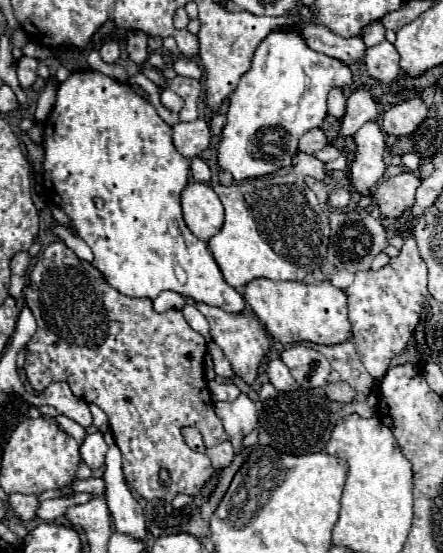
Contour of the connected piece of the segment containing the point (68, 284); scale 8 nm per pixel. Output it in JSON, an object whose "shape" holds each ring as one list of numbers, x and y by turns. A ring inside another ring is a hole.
{"shape":[[60,240,46,246,36,258,24,298,38,322,36,334,28,342,24,364,32,388,42,392,48,384,64,380,78,398,94,402,106,412,114,442,122,452,124,478,138,496,146,500,160,498,166,502,172,502,178,494,196,496,214,474,214,468,206,454,194,452,186,446,182,428,198,428,206,446,228,440,228,434,214,412,204,378,206,340,188,326,182,312,172,308,158,314,154,312,150,298,130,298,120,294,90,262,80,260],[160,470,168,470,168,486,160,482]]}

